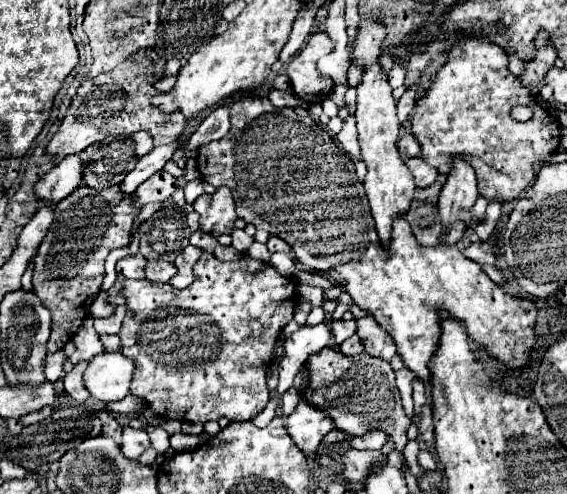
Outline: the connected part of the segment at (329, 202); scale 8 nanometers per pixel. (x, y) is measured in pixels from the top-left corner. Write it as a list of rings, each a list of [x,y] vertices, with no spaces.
[[[244,97],[244,99],[236,101],[236,103],[230,107],[230,123],[232,123],[232,127],[230,127],[230,131],[228,131],[222,139],[212,141],[212,143],[206,143],[206,145],[202,145],[202,147],[198,149],[198,161],[196,161],[196,163],[198,163],[198,171],[200,171],[202,179],[204,179],[206,183],[214,185],[214,187],[224,187],[224,185],[230,187],[230,189],[232,189],[232,195],[234,195],[234,201],[236,201],[236,213],[238,213],[238,217],[242,217],[246,223],[252,223],[256,229],[266,229],[270,235],[284,239],[284,241],[294,249],[296,259],[298,259],[306,269],[318,271],[318,273],[326,273],[326,275],[330,275],[330,281],[332,281],[332,283],[342,285],[342,287],[350,293],[350,297],[354,299],[354,303],[356,303],[360,309],[364,309],[366,313],[370,313],[370,315],[374,317],[374,321],[394,339],[396,349],[398,349],[398,355],[402,357],[402,361],[406,363],[406,367],[408,367],[420,381],[424,381],[424,383],[430,381],[428,363],[430,363],[430,359],[432,359],[436,347],[438,347],[438,339],[440,339],[440,335],[442,335],[442,327],[440,327],[440,321],[442,321],[442,319],[440,319],[440,311],[442,311],[442,309],[444,309],[446,313],[450,313],[452,319],[464,323],[464,325],[466,325],[466,331],[468,331],[468,337],[470,337],[476,345],[488,349],[488,351],[486,351],[488,357],[498,359],[498,361],[506,367],[508,373],[522,371],[524,367],[530,365],[530,353],[532,353],[534,345],[536,345],[536,331],[534,331],[534,327],[536,327],[536,305],[534,305],[532,301],[528,301],[528,299],[522,299],[522,297],[514,297],[514,295],[504,293],[494,281],[490,281],[490,277],[482,271],[482,267],[480,267],[478,263],[466,259],[466,257],[458,251],[456,245],[436,245],[436,247],[422,247],[422,245],[418,245],[418,241],[416,241],[414,235],[412,235],[412,229],[410,229],[408,221],[402,219],[402,217],[394,221],[392,245],[390,245],[388,249],[384,249],[384,247],[380,245],[380,241],[378,241],[378,235],[376,235],[376,227],[374,227],[374,219],[372,219],[370,209],[368,209],[368,199],[366,199],[366,195],[364,195],[364,187],[362,187],[362,183],[358,181],[358,177],[356,177],[356,173],[354,173],[354,163],[350,161],[350,157],[348,157],[342,149],[338,149],[338,145],[336,145],[336,143],[332,141],[332,137],[322,129],[320,123],[316,123],[312,117],[298,117],[298,113],[296,113],[294,109],[278,109],[278,107],[270,105],[270,101],[268,101],[266,97],[262,97],[262,99],[258,99],[258,97]]]

